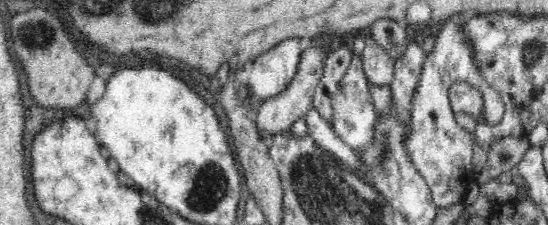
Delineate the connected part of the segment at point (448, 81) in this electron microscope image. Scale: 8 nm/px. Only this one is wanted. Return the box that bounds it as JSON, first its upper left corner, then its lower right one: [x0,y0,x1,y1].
[403,18,505,208]

